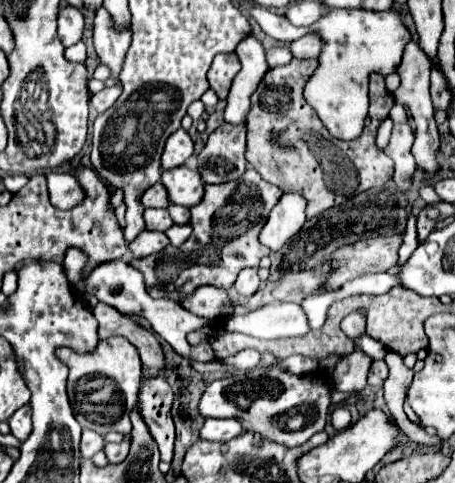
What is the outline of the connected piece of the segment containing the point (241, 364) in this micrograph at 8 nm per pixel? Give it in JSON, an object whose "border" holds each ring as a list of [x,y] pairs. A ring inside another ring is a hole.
{"border":[[[245,349],[236,356],[229,357],[221,362],[235,366],[240,371],[249,371],[260,363],[261,355],[253,349]]]}

